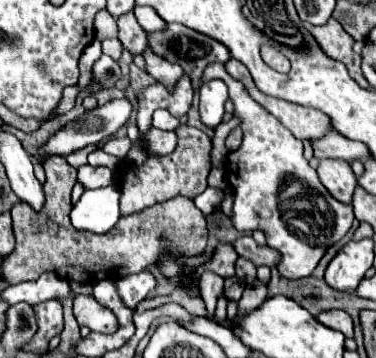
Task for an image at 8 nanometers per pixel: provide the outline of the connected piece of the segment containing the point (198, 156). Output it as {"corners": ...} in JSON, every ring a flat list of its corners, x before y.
{"corners":[[182,124,176,128,176,136,178,136,178,144,172,154,150,156,142,166,134,166,132,162,122,160,118,168,118,186,122,192,120,210,124,216,132,212,140,212,148,206,160,204,180,194,188,198,196,198,202,190,206,190,206,178,210,172,210,148,212,148,208,134,188,124]]}

